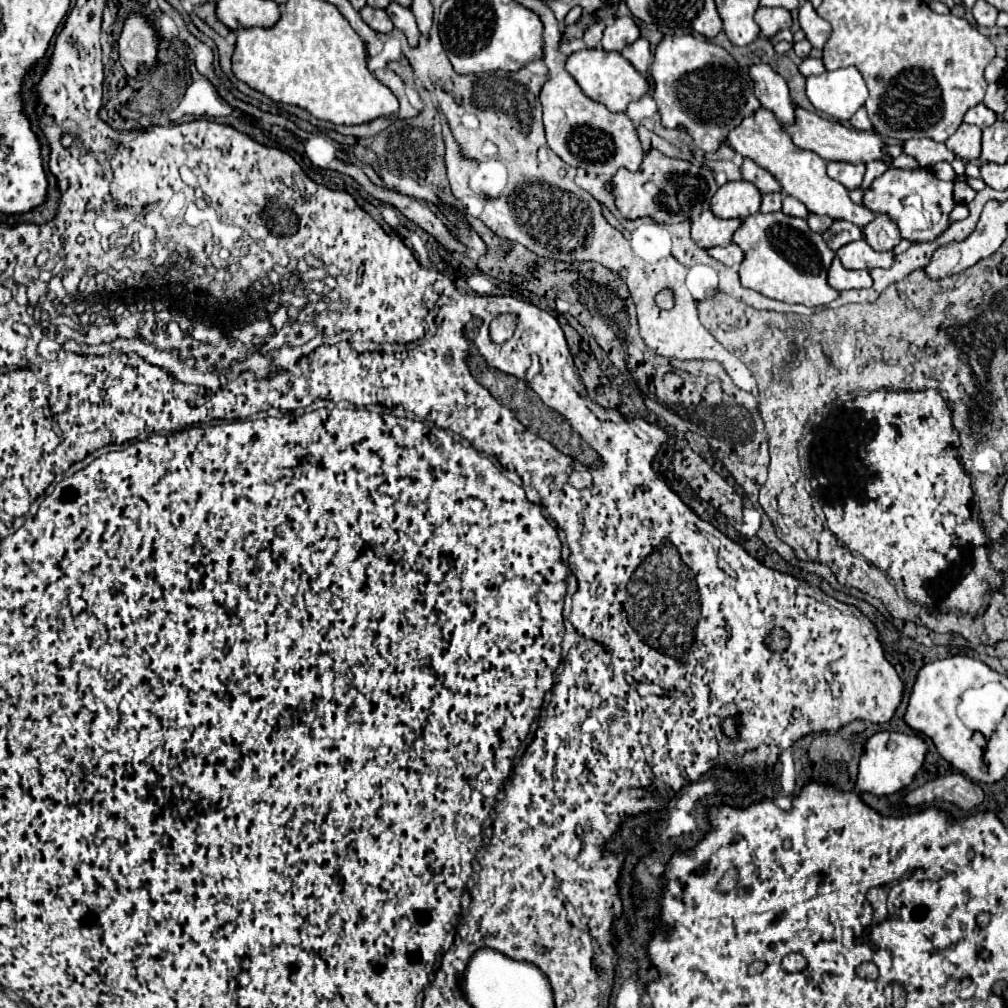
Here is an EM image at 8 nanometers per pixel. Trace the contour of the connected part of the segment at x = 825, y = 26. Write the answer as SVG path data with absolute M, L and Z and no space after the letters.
M806 1L800 7L800 27L806 33L806 39L812 43L814 49L822 49L824 43L828 41L828 35L832 33L832 27L828 21L824 21L814 7L810 5L810 1Z

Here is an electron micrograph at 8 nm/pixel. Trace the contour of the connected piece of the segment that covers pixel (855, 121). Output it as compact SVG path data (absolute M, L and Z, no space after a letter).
M864 107L856 111L856 115L850 119L850 123L852 123L852 127L856 127L856 129L860 129L860 131L870 131L870 129L872 129L872 123L870 123Z

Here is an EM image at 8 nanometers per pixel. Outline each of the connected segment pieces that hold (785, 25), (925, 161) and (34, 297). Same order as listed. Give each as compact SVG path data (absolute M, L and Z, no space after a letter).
M760 7L754 15L754 21L762 29L762 35L772 39L778 31L790 29L792 27L792 17L786 9L770 9L770 7Z
M910 139L904 143L904 153L914 157L920 167L928 169L940 161L952 161L954 153L946 149L944 143L936 143L932 139Z
M35 279L26 286L26 293L30 305L36 308L39 298L45 292L45 283L35 285L33 283L36 283Z

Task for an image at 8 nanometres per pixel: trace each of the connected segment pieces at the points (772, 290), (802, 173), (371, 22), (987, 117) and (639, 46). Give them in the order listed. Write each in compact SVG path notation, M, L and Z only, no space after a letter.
M782 211L768 215L756 213L744 219L732 241L744 251L744 261L740 265L740 279L744 287L776 301L802 303L808 307L828 305L836 299L838 291L826 281L828 267L832 265L836 253L824 243L822 235L810 231L804 219L788 217Z
M760 107L750 117L744 117L742 123L728 133L728 143L736 153L752 159L756 165L770 171L778 179L782 189L788 195L802 201L810 213L828 215L832 219L844 219L858 227L866 227L876 217L876 213L868 211L864 205L852 203L848 189L826 175L826 163L822 157L818 157L814 151L800 149L792 143L790 135L782 129L780 121L774 117L772 111Z
M366 5L366 7L360 11L360 15L362 15L364 23L366 23L368 27L376 29L378 33L390 33L390 31L394 29L394 25L392 25L392 21L390 21L390 17L386 15L384 9L374 9L374 7L368 7L368 5Z
M978 103L976 107L972 107L972 109L966 113L964 121L966 121L966 123L974 123L974 125L978 125L980 129L984 129L984 127L992 125L992 111L990 111L984 103Z
M644 37L636 39L628 47L624 47L620 53L628 63L634 65L634 69L640 75L648 75L648 67L650 67L650 61L652 61L652 51L650 51L650 43Z

